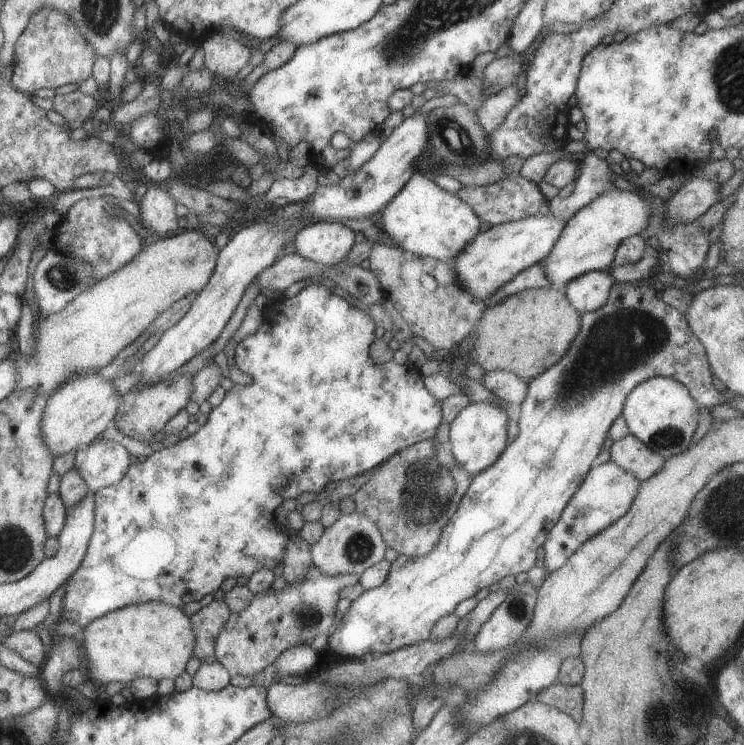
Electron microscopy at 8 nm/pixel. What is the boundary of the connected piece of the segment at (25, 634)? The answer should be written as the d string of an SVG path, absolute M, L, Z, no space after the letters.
M33 630L12 632L2 642L10 650L17 652L25 661L34 666L42 666L46 658L46 648L38 633Z

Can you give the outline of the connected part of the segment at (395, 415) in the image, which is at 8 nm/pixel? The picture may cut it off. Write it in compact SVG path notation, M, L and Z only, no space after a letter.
M308 286L298 292L294 298L281 298L269 300L262 309L264 323L254 334L246 336L237 345L235 358L236 367L252 377L252 382L246 386L234 385L222 403L212 408L208 414L208 422L186 440L180 440L172 447L164 447L158 452L148 456L144 462L130 464L126 475L118 482L107 488L99 489L96 494L94 533L90 538L86 554L76 572L70 576L63 602L63 620L68 619L84 628L90 621L104 616L107 612L118 610L138 603L158 601L164 604L184 607L188 602L200 601L206 594L215 593L226 578L244 577L248 579L262 570L262 568L279 571L284 560L288 536L278 528L274 520L276 508L285 499L295 499L303 492L318 494L325 490L326 484L331 481L343 481L363 473L369 473L376 466L384 463L396 452L423 442L435 439L436 430L442 424L442 404L426 389L424 377L412 366L401 366L395 361L378 365L370 358L370 346L376 339L377 325L372 316L360 308L352 306L349 302L336 296L326 286Z

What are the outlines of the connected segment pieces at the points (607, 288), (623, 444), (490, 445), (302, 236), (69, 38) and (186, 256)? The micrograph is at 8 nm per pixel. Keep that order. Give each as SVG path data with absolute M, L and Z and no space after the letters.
M610 270L592 271L570 280L563 291L574 309L582 316L606 304L615 283Z
M632 434L609 442L607 448L610 451L610 461L630 472L638 481L647 480L660 472L666 462L660 454L650 450L646 444L642 444L642 440Z
M476 402L461 410L450 425L452 456L471 477L483 472L498 460L508 446L508 412L494 402Z
M318 221L298 232L296 253L322 265L338 265L355 246L355 236L351 228L340 222Z
M42 8L33 14L26 30L16 42L10 82L16 89L31 96L43 88L56 89L66 84L80 84L88 76L93 76L92 66L96 54L78 26L72 24L68 14Z
M188 227L188 232L184 232L184 234L178 234L178 236L172 236L172 238L166 238L163 240L161 238L157 238L155 242L152 242L149 246L144 246L142 248L142 252L140 254L136 254L136 258L134 260L130 260L128 264L124 264L122 268L118 268L114 274L108 274L108 276L104 276L102 280L98 280L96 284L92 284L87 290L82 291L70 304L68 304L63 310L56 314L47 315L38 327L35 330L35 338L34 338L34 346L36 346L36 350L34 350L34 354L32 356L20 356L19 353L14 353L16 357L16 370L18 370L18 384L16 384L15 390L24 390L24 388L30 388L30 390L34 390L36 395L44 394L46 397L52 396L54 392L58 392L58 388L70 378L70 376L75 376L79 372L94 372L95 368L102 369L106 367L108 364L111 364L112 360L121 354L124 351L129 351L129 347L131 347L132 343L140 337L146 331L146 328L156 320L156 318L166 310L175 304L178 300L184 298L186 294L198 294L202 291L206 284L210 281L212 274L214 274L214 270L217 266L217 257L219 256L219 250L217 246L214 244L214 239L210 237L206 232L202 230L196 230L196 228Z

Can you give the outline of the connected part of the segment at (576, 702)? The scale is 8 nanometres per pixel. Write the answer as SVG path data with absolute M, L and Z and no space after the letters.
M556 679L554 684L540 690L534 700L553 706L571 716L576 722L580 722L585 701L583 694L580 685L565 685Z

